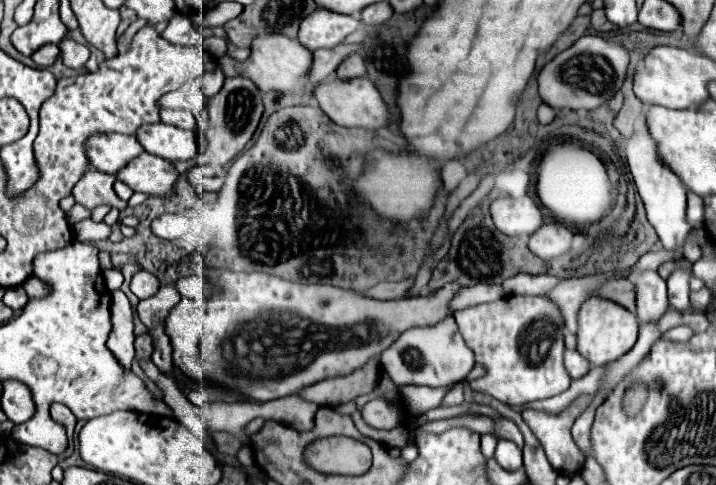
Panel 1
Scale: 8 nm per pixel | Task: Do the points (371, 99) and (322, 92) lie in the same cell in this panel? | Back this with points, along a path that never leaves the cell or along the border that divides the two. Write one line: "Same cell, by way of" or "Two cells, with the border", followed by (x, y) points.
Same cell, by way of (347, 100)

